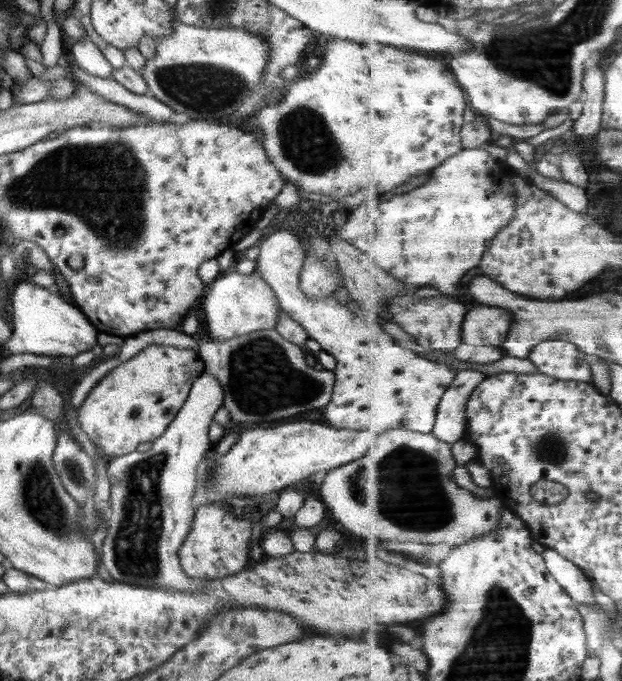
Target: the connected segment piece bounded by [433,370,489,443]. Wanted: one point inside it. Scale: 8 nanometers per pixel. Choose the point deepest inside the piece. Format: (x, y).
(452, 425)

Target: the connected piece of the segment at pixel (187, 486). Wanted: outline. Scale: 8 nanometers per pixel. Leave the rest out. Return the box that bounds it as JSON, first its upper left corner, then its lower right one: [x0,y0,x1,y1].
[100,373,224,591]

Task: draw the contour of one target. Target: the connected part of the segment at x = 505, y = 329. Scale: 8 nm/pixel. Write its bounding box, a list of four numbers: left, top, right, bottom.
[464,305,516,347]

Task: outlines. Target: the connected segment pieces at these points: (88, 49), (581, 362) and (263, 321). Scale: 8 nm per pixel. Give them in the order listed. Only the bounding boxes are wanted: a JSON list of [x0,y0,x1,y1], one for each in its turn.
[[70,36,114,78],[529,340,595,382],[202,270,279,341]]

